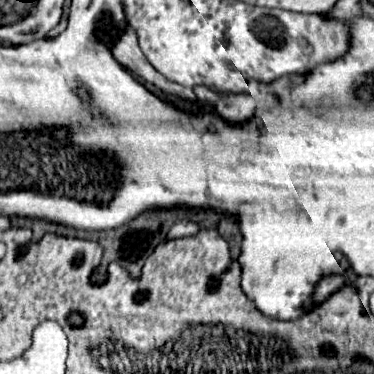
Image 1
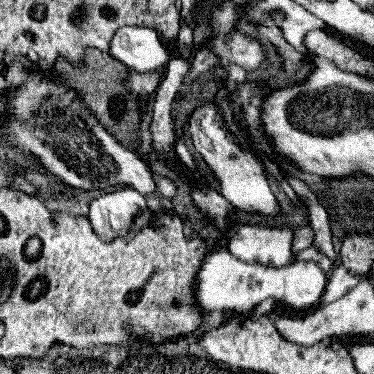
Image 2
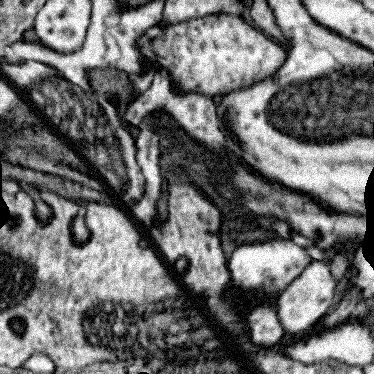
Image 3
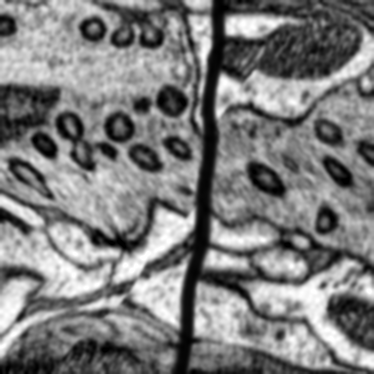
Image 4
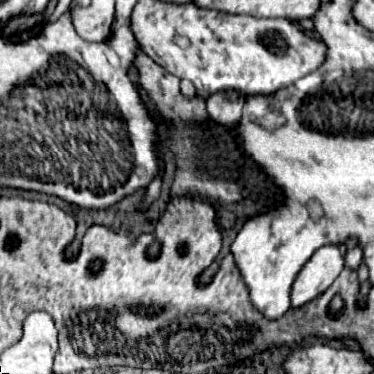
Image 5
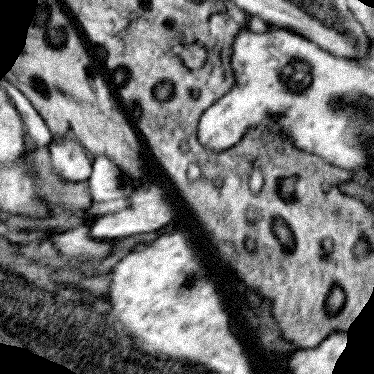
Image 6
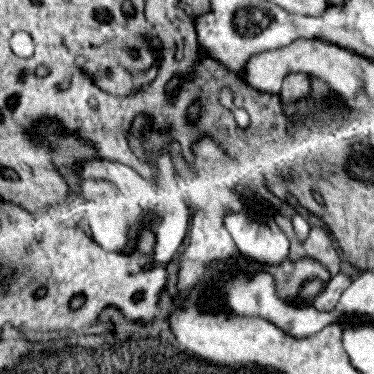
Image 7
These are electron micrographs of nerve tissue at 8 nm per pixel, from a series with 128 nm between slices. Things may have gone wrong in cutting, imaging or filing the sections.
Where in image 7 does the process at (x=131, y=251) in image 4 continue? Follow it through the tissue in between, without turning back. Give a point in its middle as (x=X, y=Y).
(x=164, y=207)

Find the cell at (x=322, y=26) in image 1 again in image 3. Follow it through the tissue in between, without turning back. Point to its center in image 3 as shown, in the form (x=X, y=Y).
(x=216, y=55)

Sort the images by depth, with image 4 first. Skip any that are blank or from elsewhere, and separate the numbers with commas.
4, 6, 7, 2, 3, 5, 1

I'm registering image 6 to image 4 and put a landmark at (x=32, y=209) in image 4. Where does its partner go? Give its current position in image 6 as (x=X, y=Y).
(x=47, y=125)

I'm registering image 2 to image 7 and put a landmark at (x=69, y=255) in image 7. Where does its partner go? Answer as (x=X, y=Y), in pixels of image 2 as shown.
(x=63, y=257)

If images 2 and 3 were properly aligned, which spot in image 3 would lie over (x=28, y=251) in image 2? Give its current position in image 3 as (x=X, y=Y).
(x=52, y=247)

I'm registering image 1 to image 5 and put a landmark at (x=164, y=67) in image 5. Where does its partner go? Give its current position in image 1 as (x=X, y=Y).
(x=170, y=77)

